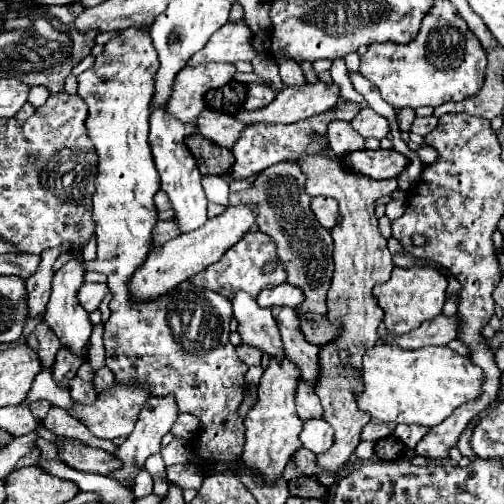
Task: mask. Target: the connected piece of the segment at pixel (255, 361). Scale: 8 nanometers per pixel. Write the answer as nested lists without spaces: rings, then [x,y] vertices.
[[[239,344],[237,346],[237,354],[239,358],[247,364],[247,366],[259,366],[261,364],[261,350],[253,348],[253,346],[247,346],[247,344]]]

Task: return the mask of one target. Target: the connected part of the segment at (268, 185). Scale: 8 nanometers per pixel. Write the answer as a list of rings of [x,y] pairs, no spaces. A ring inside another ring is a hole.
[[[279,162],[279,164],[273,164],[271,168],[265,168],[263,172],[259,172],[259,176],[255,178],[253,186],[247,188],[247,190],[241,190],[241,192],[231,192],[229,194],[229,204],[231,206],[237,206],[237,204],[247,204],[247,206],[253,206],[257,216],[255,216],[255,222],[257,222],[257,228],[261,232],[265,232],[267,236],[273,238],[275,246],[277,246],[277,256],[287,272],[287,282],[301,288],[303,294],[305,294],[305,300],[303,304],[297,308],[297,314],[301,318],[305,318],[307,312],[313,312],[313,314],[327,314],[327,306],[325,306],[325,294],[327,294],[327,288],[331,284],[331,274],[333,274],[333,260],[331,260],[331,234],[327,228],[323,228],[317,220],[315,220],[315,214],[311,212],[311,196],[307,196],[305,192],[305,174],[301,172],[299,164],[297,162]]]

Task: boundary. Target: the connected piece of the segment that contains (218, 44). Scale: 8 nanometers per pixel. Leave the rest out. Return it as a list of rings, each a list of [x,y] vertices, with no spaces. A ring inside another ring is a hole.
[[[239,20],[235,24],[225,24],[211,36],[207,46],[199,50],[191,60],[187,60],[185,66],[197,66],[205,62],[237,62],[237,60],[253,60],[255,48],[251,46],[251,30],[245,24],[245,20]]]

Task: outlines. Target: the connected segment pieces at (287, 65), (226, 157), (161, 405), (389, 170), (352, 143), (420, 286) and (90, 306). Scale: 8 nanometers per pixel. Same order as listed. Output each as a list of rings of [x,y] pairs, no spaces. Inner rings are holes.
[[[281,58],[279,76],[283,78],[283,82],[285,82],[287,86],[301,86],[301,84],[307,84],[301,66],[299,66],[295,60],[289,60],[289,58]]]
[[[201,134],[187,138],[187,148],[197,160],[201,174],[225,174],[233,164],[233,154],[227,148],[215,146]]]
[[[173,396],[167,398],[149,398],[143,406],[143,410],[139,412],[139,420],[135,424],[135,430],[127,436],[127,440],[117,446],[117,450],[113,452],[115,460],[121,462],[121,468],[117,468],[115,472],[111,472],[111,478],[115,478],[121,484],[131,484],[133,478],[143,470],[145,462],[149,456],[157,454],[161,450],[161,438],[171,430],[175,418],[177,418],[177,404],[173,400]]]
[[[363,150],[363,152],[351,152],[351,156],[343,156],[341,164],[355,174],[371,176],[375,180],[395,178],[405,166],[407,158],[395,150]]]
[[[331,120],[331,126],[327,128],[327,138],[331,144],[331,150],[337,152],[337,156],[347,154],[349,150],[363,150],[365,138],[357,134],[349,122],[345,120]]]
[[[393,268],[391,278],[383,284],[375,284],[373,296],[377,298],[379,306],[385,312],[385,326],[391,332],[397,334],[407,334],[413,328],[419,328],[421,322],[431,320],[441,314],[443,302],[445,302],[445,288],[447,288],[447,278],[439,274],[433,268]]]
[[[83,284],[83,288],[79,288],[77,292],[77,300],[87,312],[93,312],[97,310],[99,302],[103,300],[107,292],[109,292],[107,284]]]

